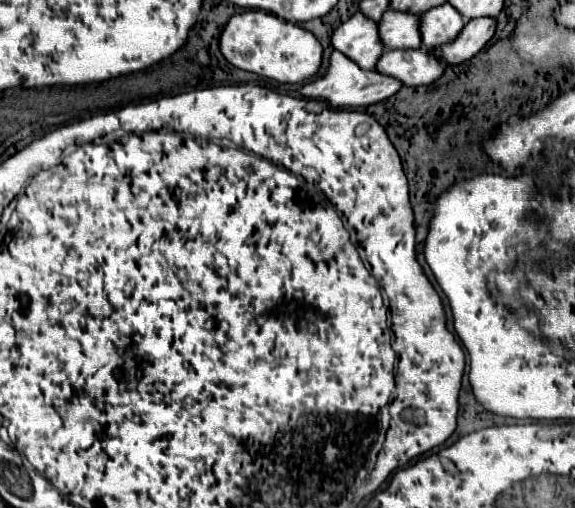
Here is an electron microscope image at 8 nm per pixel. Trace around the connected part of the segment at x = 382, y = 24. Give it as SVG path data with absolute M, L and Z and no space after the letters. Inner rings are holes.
M387 10L379 20L379 38L385 50L417 50L421 46L419 16Z

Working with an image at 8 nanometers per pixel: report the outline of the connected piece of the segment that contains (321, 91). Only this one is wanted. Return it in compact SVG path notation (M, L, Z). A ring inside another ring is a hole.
M337 50L329 58L329 66L325 72L325 78L317 78L303 88L299 88L299 94L303 98L313 98L313 100L325 100L329 108L357 108L357 106L369 106L373 102L381 102L389 98L389 94L395 94L401 88L399 82L393 82L393 78L385 78L377 74L375 70L367 72L361 70L359 66L353 66L349 58L343 54L337 54Z

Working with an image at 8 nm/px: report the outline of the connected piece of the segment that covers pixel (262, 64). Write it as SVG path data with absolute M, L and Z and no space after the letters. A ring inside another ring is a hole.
M261 10L231 16L219 36L219 52L231 66L277 80L281 84L297 84L315 76L323 56L323 48L311 32Z

